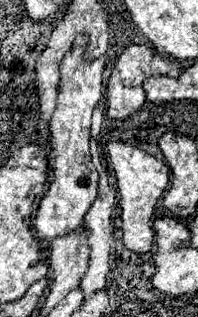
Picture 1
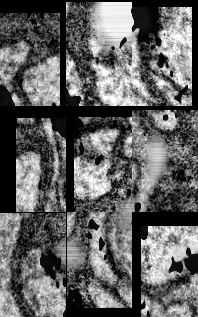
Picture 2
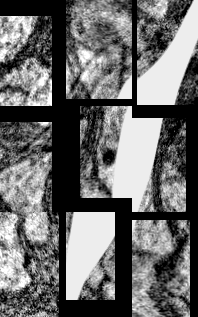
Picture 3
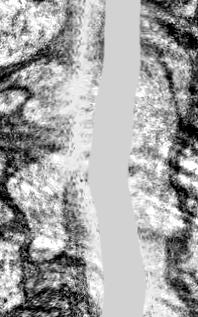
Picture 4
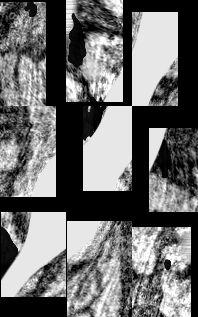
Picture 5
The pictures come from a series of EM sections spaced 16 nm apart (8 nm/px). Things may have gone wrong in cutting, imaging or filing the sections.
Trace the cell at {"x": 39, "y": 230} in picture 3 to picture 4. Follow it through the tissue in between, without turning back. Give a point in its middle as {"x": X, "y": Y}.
{"x": 36, "y": 191}

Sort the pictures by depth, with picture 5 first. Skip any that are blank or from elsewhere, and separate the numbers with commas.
5, 4, 3, 1, 2

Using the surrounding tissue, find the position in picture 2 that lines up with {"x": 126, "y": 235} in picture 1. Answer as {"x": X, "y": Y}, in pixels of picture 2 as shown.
{"x": 73, "y": 224}

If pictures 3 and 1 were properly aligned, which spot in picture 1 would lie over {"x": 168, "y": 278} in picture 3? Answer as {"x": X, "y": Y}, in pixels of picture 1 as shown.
{"x": 43, "y": 263}

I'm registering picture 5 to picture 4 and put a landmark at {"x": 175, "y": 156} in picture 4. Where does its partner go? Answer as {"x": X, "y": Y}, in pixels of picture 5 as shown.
{"x": 25, "y": 142}

